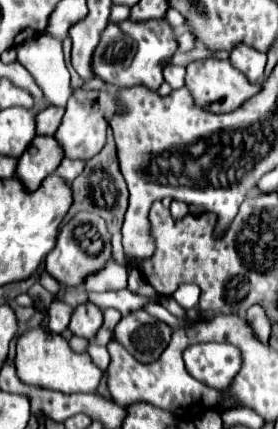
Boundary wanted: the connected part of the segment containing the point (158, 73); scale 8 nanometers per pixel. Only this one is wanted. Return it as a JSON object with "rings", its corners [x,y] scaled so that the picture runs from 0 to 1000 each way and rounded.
{"rings":[[[594,44],[543,49],[392,49],[363,77],[363,96],[335,119],[327,166],[342,179],[414,198],[414,203],[486,203],[529,198],[529,207],[565,212],[586,184],[586,156],[637,124],[637,91],[622,63]]]}

